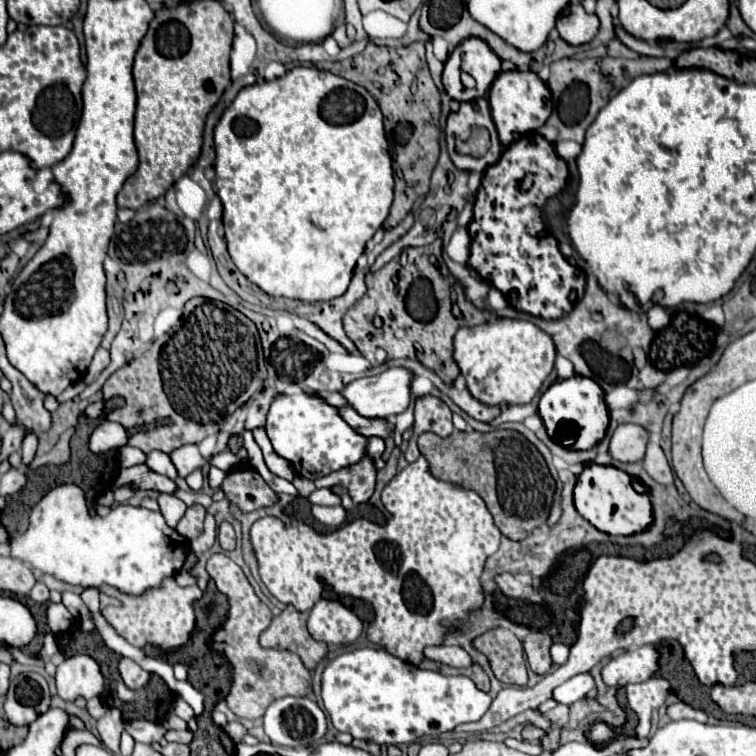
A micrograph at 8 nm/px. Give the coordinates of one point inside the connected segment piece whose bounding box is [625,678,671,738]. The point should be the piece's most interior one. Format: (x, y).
(643, 698)

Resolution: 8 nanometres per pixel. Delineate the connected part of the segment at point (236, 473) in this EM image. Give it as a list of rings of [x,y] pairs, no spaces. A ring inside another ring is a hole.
[[[247,464],[245,466],[233,466],[223,484],[221,490],[225,492],[225,498],[239,508],[241,512],[251,512],[259,508],[267,508],[279,502],[279,496],[267,486],[267,482]]]

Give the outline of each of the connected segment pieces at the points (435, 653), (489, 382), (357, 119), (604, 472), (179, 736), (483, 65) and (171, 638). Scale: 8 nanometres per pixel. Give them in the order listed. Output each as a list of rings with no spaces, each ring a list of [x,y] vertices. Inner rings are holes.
[[[427,646],[423,650],[423,654],[429,660],[435,660],[435,662],[441,662],[447,666],[455,666],[455,668],[465,668],[465,666],[473,664],[469,654],[459,646]]]
[[[497,318],[491,324],[459,328],[453,344],[453,360],[467,382],[467,390],[475,400],[487,406],[531,402],[553,370],[557,356],[553,340],[527,320]]]
[[[295,66],[285,76],[259,82],[253,86],[245,86],[231,106],[223,112],[215,126],[215,190],[223,202],[223,226],[225,226],[225,242],[235,266],[261,290],[271,296],[285,296],[305,302],[331,300],[341,296],[349,280],[353,276],[353,268],[357,258],[363,254],[365,242],[381,228],[389,214],[389,206],[393,202],[393,168],[391,156],[387,150],[387,138],[383,130],[383,116],[373,100],[373,96],[359,84],[353,84],[341,76],[331,72],[323,72],[309,66]]]
[[[587,464],[583,472],[577,476],[577,484],[573,488],[573,504],[577,512],[601,532],[607,532],[611,536],[637,534],[645,530],[649,522],[653,522],[653,514],[649,506],[649,496],[639,494],[633,482],[635,482],[633,476],[625,474],[615,466]]]
[[[169,730],[165,736],[167,736],[167,742],[181,742],[181,744],[189,744],[193,738],[189,730]]]
[[[467,38],[461,42],[445,62],[443,86],[449,98],[457,102],[469,102],[487,94],[491,82],[501,70],[501,60],[481,38]],[[467,72],[475,78],[477,86],[473,90],[463,88],[459,76]]]
[[[173,576],[165,578],[161,586],[149,588],[141,596],[129,598],[121,606],[107,606],[103,608],[103,616],[107,622],[133,646],[145,646],[145,644],[157,644],[161,648],[179,648],[189,640],[189,634],[193,632],[195,614],[193,614],[193,600],[201,598],[201,590],[197,586],[181,588]]]

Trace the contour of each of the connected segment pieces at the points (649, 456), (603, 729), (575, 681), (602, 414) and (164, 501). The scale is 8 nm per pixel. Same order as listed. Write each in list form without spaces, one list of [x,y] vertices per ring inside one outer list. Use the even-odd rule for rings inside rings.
[[[649,444],[647,446],[647,454],[643,458],[643,468],[647,470],[647,474],[659,482],[659,484],[665,484],[665,486],[671,486],[673,484],[673,472],[671,472],[671,466],[665,458],[665,452],[659,444]]]
[[[595,724],[595,726],[591,728],[591,732],[589,732],[589,740],[591,740],[595,746],[605,744],[605,742],[611,740],[613,736],[615,736],[615,732],[613,732],[609,726],[605,726],[605,724]]]
[[[581,672],[581,674],[575,674],[573,678],[569,678],[565,684],[561,684],[559,688],[553,690],[553,698],[561,704],[573,704],[581,698],[587,696],[589,690],[595,688],[595,680],[589,672]]]
[[[579,374],[551,384],[537,402],[537,414],[543,420],[549,438],[573,450],[593,448],[605,436],[609,424],[603,390],[597,386],[597,382],[593,382],[591,378],[581,378]]]
[[[159,494],[159,508],[161,508],[161,514],[163,514],[163,518],[167,520],[167,524],[171,526],[171,528],[175,528],[177,526],[177,522],[185,516],[185,512],[187,512],[187,506],[185,506],[185,502],[183,500],[179,500],[177,496],[173,496],[173,494]]]

